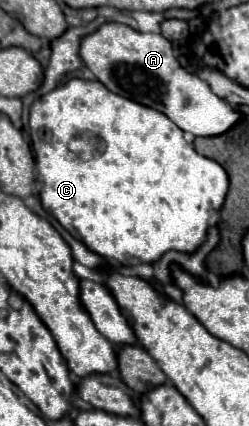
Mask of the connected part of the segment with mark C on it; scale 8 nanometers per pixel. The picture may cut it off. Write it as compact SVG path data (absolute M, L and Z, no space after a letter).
M70 79L38 99L30 113L30 129L44 209L92 253L120 265L156 263L172 249L194 253L206 239L210 215L226 199L226 171L216 161L196 153L174 121L164 113L108 91L100 81Z

